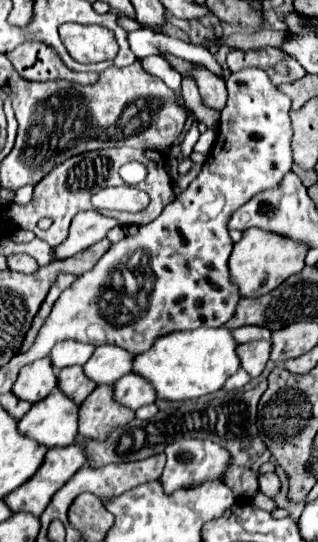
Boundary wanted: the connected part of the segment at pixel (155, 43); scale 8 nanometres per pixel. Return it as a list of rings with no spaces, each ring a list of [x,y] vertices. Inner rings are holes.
[[[140,28],[136,32],[130,32],[128,40],[130,40],[132,52],[138,58],[146,58],[146,56],[176,56],[176,58],[182,58],[182,60],[188,60],[188,62],[200,62],[200,64],[204,64],[204,68],[208,68],[216,76],[224,78],[222,66],[202,46],[182,42],[178,38],[164,36],[162,32],[156,32],[156,30],[150,30],[150,28]]]

